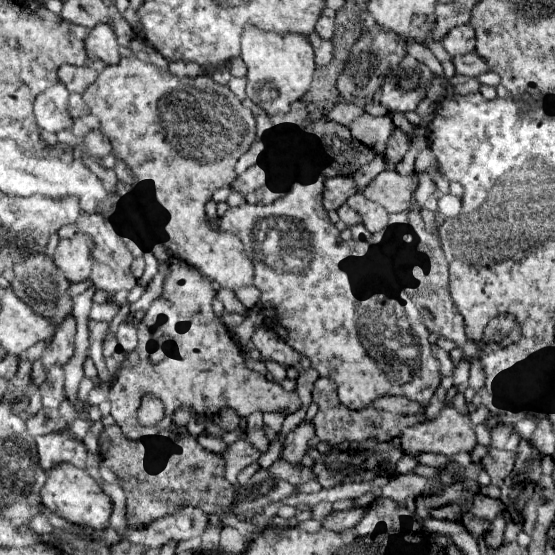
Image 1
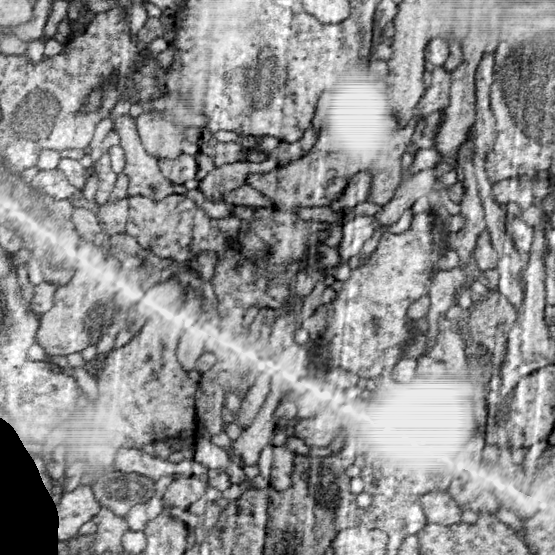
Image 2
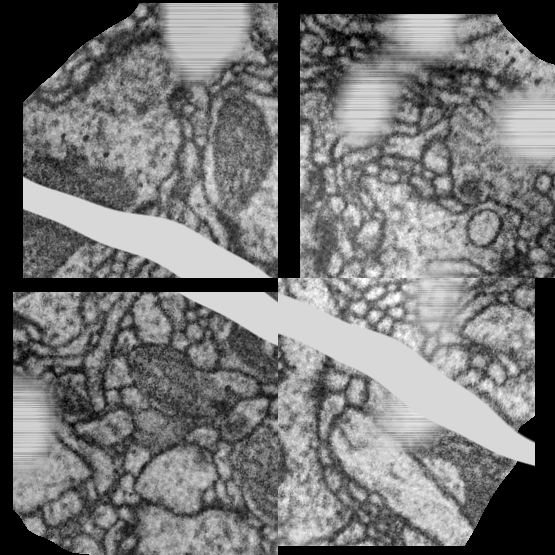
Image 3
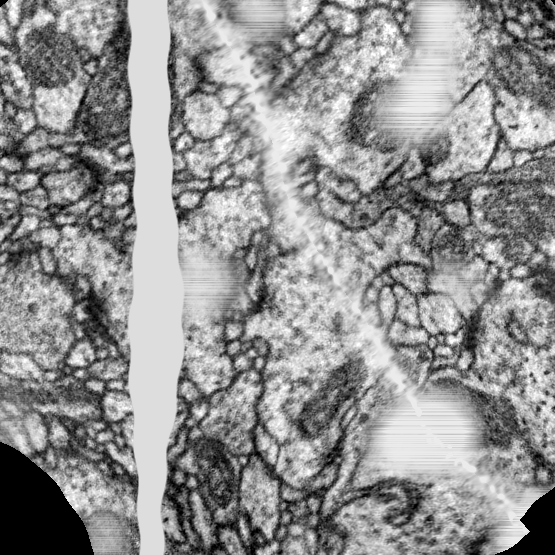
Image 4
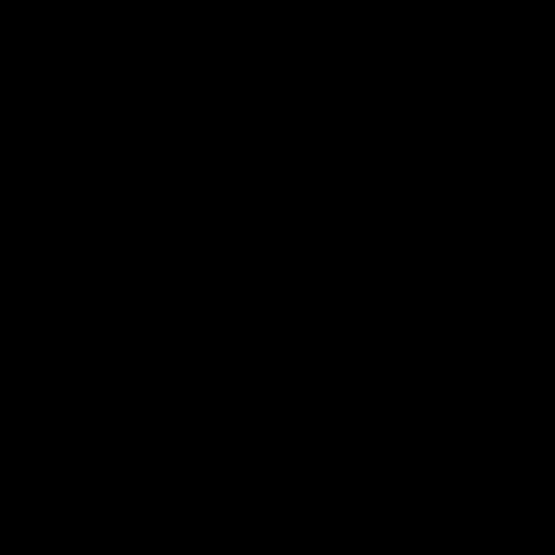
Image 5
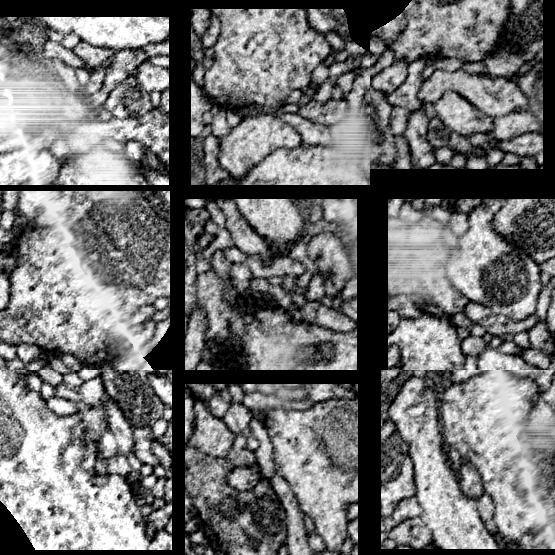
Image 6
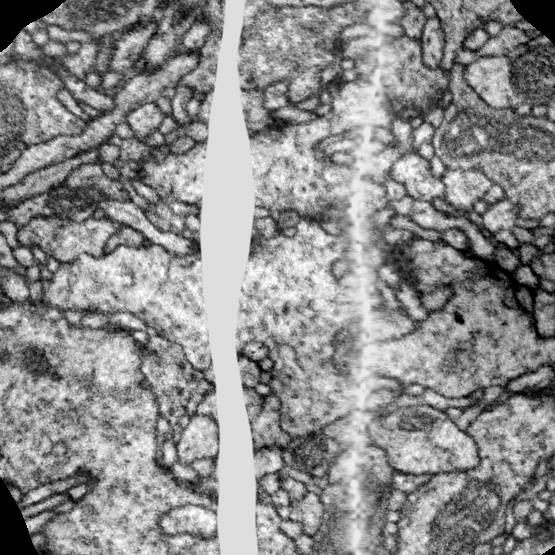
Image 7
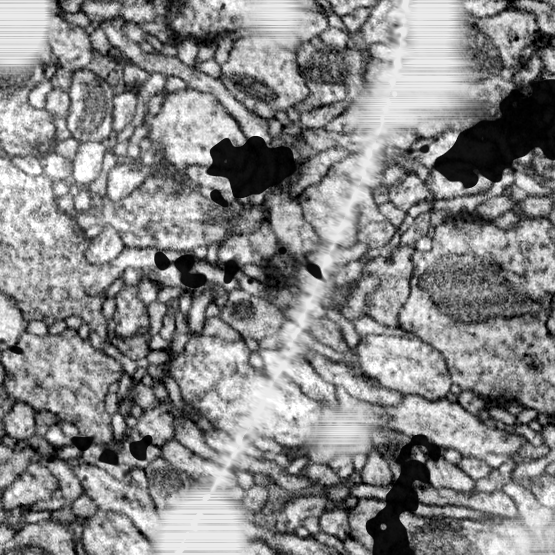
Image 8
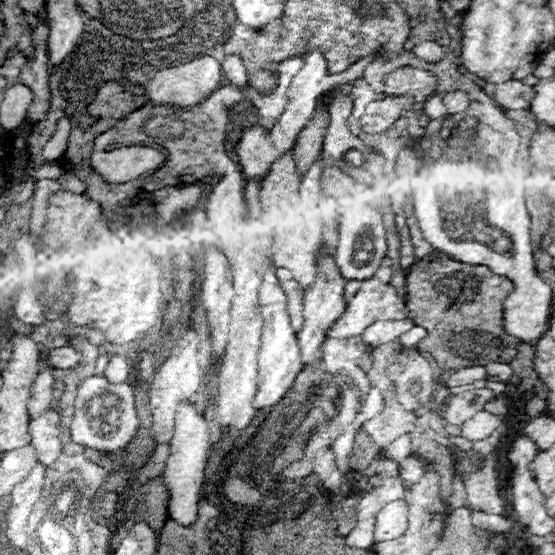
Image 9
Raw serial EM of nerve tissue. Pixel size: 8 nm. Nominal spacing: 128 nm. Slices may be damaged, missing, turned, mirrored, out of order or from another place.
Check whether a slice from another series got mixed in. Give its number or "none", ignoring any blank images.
9

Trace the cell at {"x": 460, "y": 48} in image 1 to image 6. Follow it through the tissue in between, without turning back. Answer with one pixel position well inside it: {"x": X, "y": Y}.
{"x": 151, "y": 78}

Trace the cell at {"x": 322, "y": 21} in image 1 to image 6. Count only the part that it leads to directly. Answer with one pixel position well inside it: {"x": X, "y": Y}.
{"x": 310, "y": 134}

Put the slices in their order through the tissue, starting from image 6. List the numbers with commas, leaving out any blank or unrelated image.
6, 3, 1, 4, 7, 2, 8

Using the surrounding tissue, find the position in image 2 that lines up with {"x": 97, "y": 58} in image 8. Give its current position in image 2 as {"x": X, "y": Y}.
{"x": 83, "y": 489}

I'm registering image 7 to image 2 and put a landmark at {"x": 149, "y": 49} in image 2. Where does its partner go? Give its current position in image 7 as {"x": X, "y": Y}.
{"x": 103, "y": 496}

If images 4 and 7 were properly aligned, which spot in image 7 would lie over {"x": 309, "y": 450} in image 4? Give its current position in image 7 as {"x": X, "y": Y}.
{"x": 103, "y": 293}

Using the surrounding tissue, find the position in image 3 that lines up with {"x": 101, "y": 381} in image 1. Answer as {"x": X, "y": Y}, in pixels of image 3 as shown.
{"x": 515, "y": 271}

